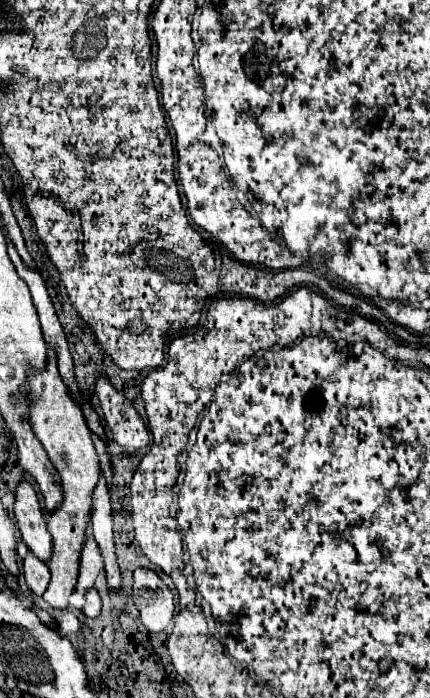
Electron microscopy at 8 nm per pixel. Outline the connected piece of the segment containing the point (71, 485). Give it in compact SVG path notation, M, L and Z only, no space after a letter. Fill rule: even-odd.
M48 347L48 367L42 373L30 371L30 381L28 381L28 393L32 399L30 405L30 421L34 427L36 437L44 445L52 465L58 469L62 477L62 487L64 487L64 503L60 509L56 509L50 519L48 519L48 531L54 541L54 551L50 557L50 571L52 579L50 585L44 593L44 599L56 607L64 609L68 607L68 597L74 591L76 579L78 579L78 567L80 567L80 553L86 541L86 529L90 523L90 515L94 511L92 495L100 477L98 469L98 455L92 445L92 433L88 431L88 425L84 423L84 415L80 415L80 407L72 403L72 395L68 395L64 381L60 379L58 365L56 365L56 355Z

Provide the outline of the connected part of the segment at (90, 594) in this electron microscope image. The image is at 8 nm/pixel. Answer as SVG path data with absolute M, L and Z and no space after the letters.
M92 587L92 589L88 589L86 591L86 605L84 605L84 615L86 617L98 617L100 615L100 607L102 607L102 603L100 603L100 595L98 595L98 591Z

